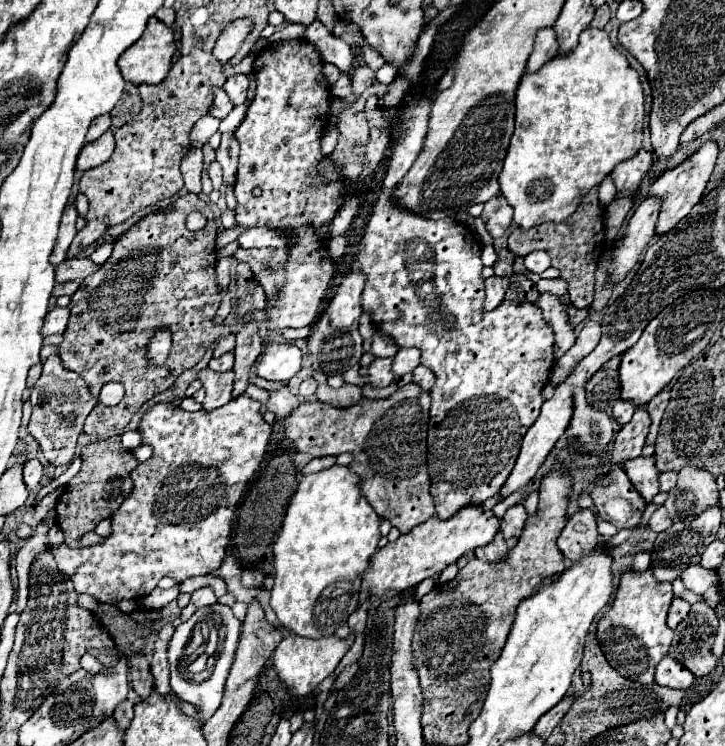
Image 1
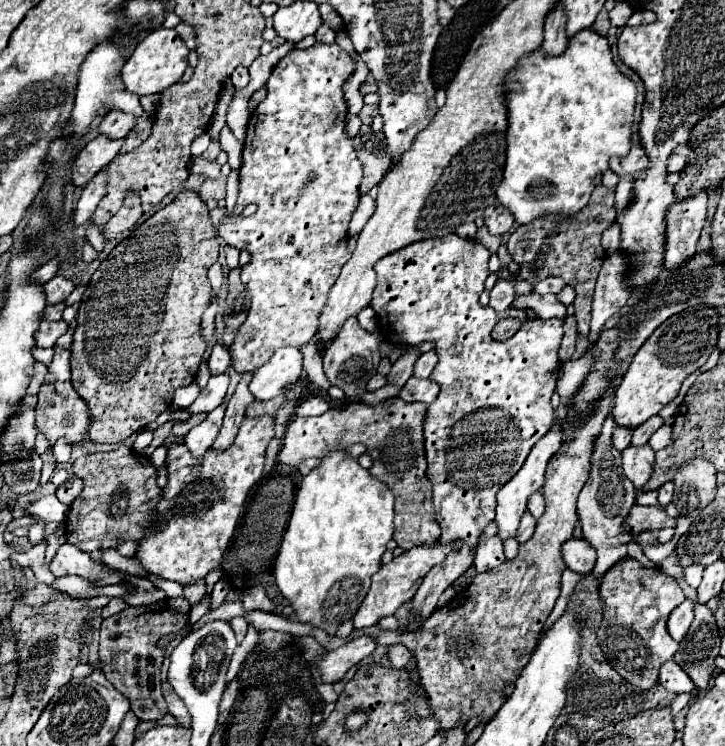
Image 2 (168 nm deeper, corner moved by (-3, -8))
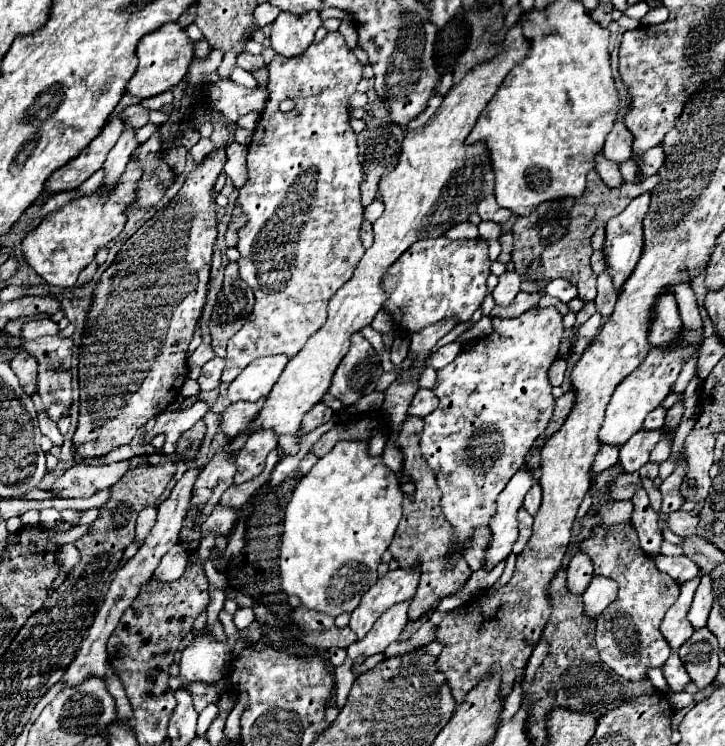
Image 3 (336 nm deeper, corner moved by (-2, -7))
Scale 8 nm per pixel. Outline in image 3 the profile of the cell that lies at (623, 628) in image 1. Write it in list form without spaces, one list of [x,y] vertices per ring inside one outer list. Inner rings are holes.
[[[620,525],[620,529],[592,529],[590,537],[580,543],[580,551],[594,563],[594,575],[610,577],[618,583],[618,597],[596,619],[596,647],[600,659],[614,669],[620,677],[640,681],[646,677],[646,669],[662,667],[672,649],[660,633],[660,623],[666,611],[674,605],[680,585],[670,575],[658,571],[652,557],[648,557],[638,543],[636,529],[632,525]]]

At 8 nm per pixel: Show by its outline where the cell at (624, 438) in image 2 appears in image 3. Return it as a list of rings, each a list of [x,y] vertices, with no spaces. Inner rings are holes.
[[[600,445],[600,451],[596,453],[596,459],[592,463],[592,477],[596,473],[604,473],[604,469],[610,469],[618,463],[618,449],[614,445]]]

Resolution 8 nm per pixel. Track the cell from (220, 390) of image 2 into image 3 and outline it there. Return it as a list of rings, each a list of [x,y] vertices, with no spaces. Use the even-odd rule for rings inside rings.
[[[196,401],[190,409],[184,409],[184,411],[162,411],[158,417],[156,417],[156,425],[152,431],[156,431],[158,435],[160,433],[166,433],[166,443],[162,447],[162,453],[166,455],[172,455],[176,451],[176,445],[178,445],[178,439],[184,431],[188,431],[196,421],[200,421],[208,411],[208,405],[202,403],[202,401]]]

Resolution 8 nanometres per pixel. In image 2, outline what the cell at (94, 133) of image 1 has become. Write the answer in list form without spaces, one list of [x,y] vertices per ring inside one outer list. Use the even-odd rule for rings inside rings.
[[[111,110],[99,124],[99,134],[119,140],[123,138],[135,124],[135,116],[133,114],[125,114],[121,110]]]

